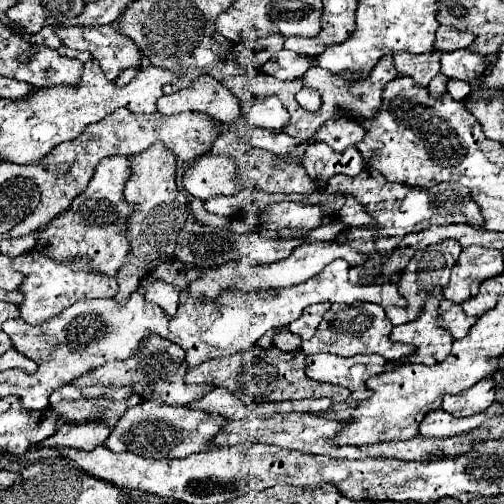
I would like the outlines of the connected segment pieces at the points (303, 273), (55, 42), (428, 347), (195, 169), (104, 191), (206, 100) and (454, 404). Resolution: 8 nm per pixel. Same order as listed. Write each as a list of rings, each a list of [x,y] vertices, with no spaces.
[[[303,242],[287,258],[271,262],[271,264],[255,266],[255,262],[227,262],[227,264],[217,266],[217,268],[207,268],[207,270],[201,268],[201,278],[191,284],[191,294],[205,296],[207,300],[215,300],[219,296],[219,290],[223,290],[227,286],[235,286],[235,288],[247,290],[247,292],[261,290],[261,288],[285,288],[285,286],[301,284],[301,282],[313,278],[329,262],[333,262],[337,258],[343,258],[349,264],[361,264],[365,260],[365,254],[351,250],[347,246],[341,246],[337,242]]]
[[[45,26],[37,34],[33,34],[29,40],[35,42],[35,44],[41,44],[41,46],[47,46],[51,50],[57,50],[61,46],[61,38],[57,36],[57,32],[55,32],[53,26]]]
[[[429,296],[423,304],[421,316],[407,324],[393,326],[391,340],[409,342],[417,348],[411,358],[403,358],[403,362],[419,362],[419,364],[435,364],[441,362],[453,344],[453,336],[449,330],[439,326],[439,298]]]
[[[203,154],[193,160],[193,164],[183,174],[185,190],[199,198],[209,200],[219,194],[235,194],[237,192],[237,166],[227,156]]]
[[[111,156],[103,158],[95,174],[83,194],[79,194],[67,212],[51,220],[43,234],[39,234],[37,250],[43,254],[55,258],[55,260],[67,260],[71,256],[89,256],[91,266],[107,276],[115,276],[121,264],[127,260],[127,254],[131,250],[131,244],[127,240],[127,228],[129,228],[129,216],[133,214],[133,206],[125,202],[123,198],[123,180],[119,178],[119,171],[130,171],[126,156]]]
[[[199,76],[189,88],[157,100],[161,114],[172,115],[183,111],[203,112],[213,122],[233,124],[239,118],[239,98],[235,98],[221,82],[211,76]]]
[[[485,378],[483,382],[477,382],[469,390],[463,390],[459,394],[447,394],[443,398],[441,408],[453,416],[473,416],[479,412],[485,412],[495,400],[495,382],[491,378]]]

